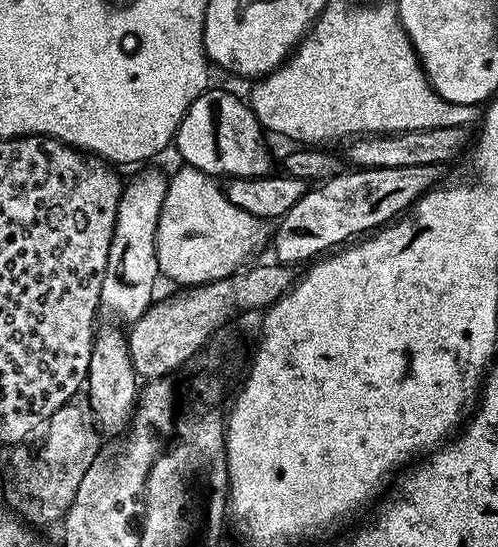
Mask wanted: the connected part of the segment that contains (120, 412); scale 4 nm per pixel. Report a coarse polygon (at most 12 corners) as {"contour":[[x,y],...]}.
{"contour":[[97,330],[88,404],[103,434],[127,428],[140,378],[127,334]]}

